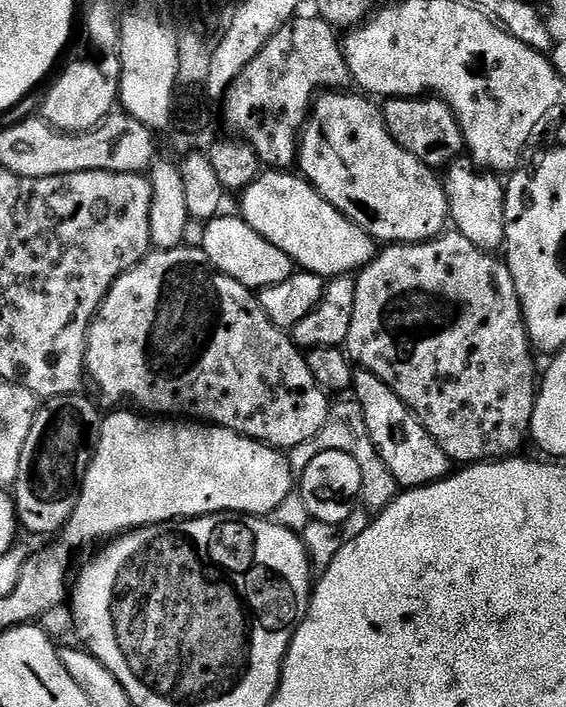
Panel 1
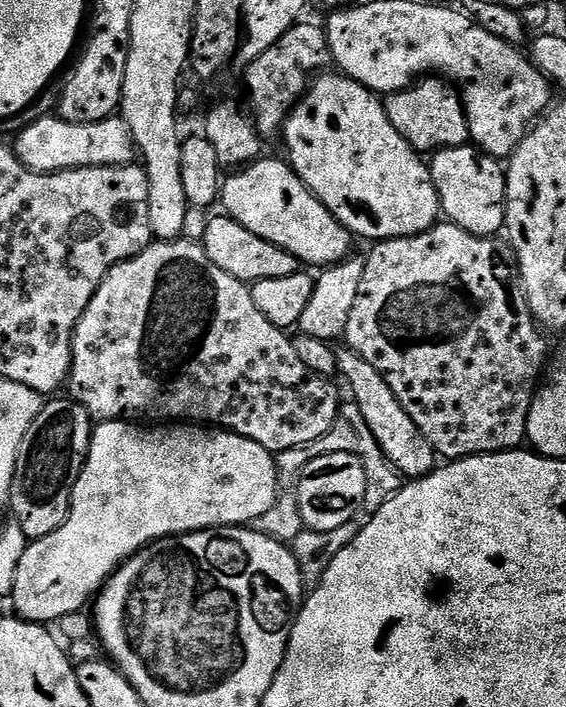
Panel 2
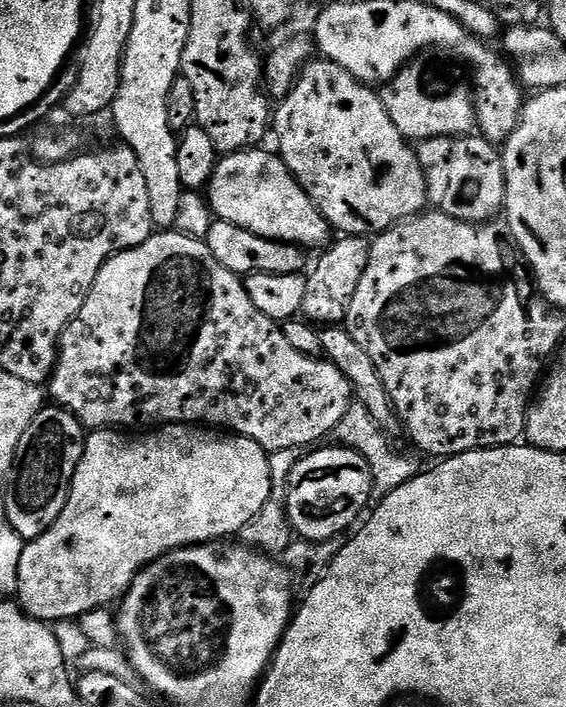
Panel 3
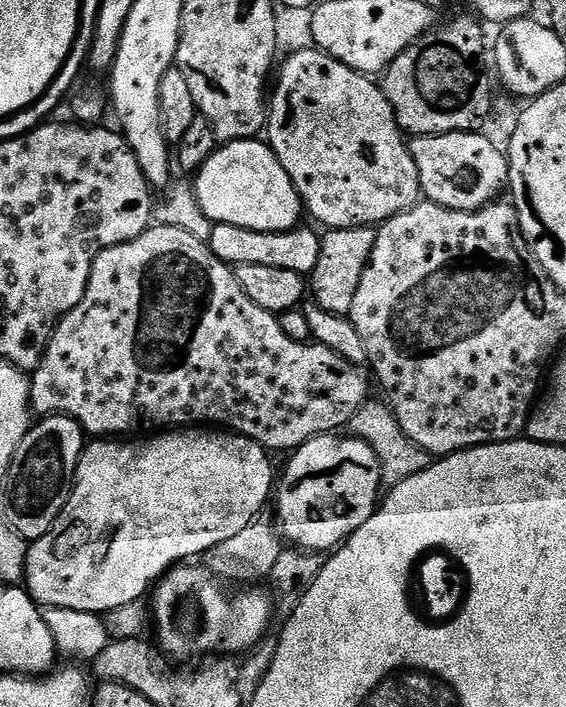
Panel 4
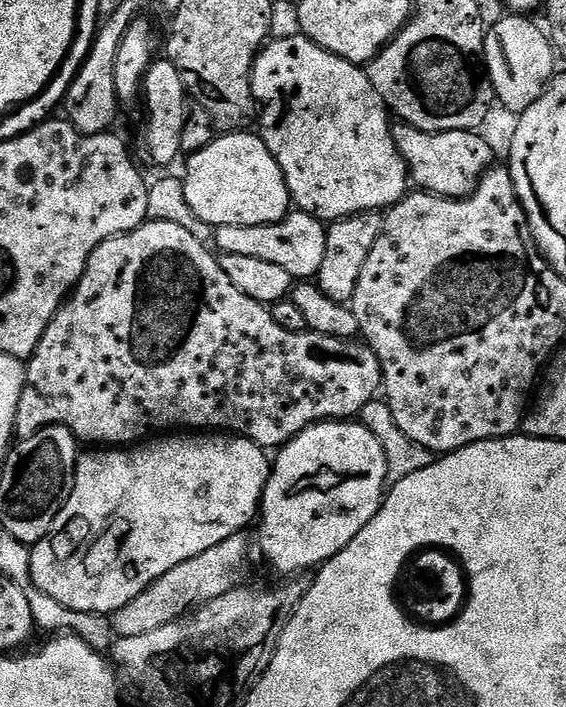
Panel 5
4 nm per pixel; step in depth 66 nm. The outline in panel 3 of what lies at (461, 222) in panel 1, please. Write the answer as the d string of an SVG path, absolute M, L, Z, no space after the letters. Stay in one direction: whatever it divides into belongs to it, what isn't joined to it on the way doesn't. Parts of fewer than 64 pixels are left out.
M479 134L443 136L419 141L415 154L424 171L433 209L471 224L483 224L501 215L506 194L506 174L501 149L493 141Z

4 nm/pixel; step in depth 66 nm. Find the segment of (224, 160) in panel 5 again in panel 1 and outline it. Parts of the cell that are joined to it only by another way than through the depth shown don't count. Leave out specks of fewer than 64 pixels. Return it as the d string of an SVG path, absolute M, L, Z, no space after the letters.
M264 170L260 177L244 189L239 197L240 209L239 215L251 228L258 230L266 242L274 242L278 250L290 254L290 258L295 262L297 269L313 272L325 278L335 278L337 276L346 276L359 273L368 267L378 251L377 241L373 240L350 218L346 218L322 194L318 189L313 188L303 175L295 174L288 170Z

